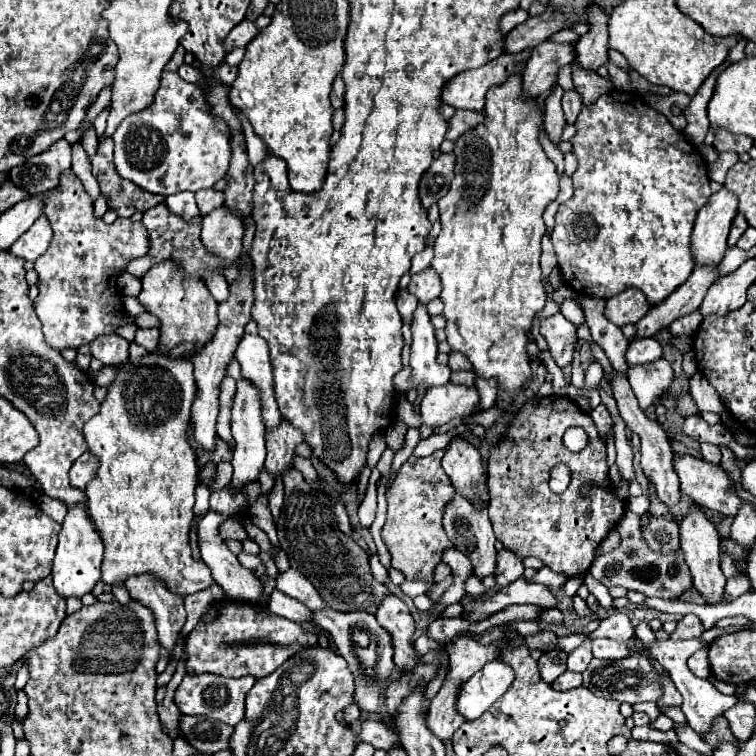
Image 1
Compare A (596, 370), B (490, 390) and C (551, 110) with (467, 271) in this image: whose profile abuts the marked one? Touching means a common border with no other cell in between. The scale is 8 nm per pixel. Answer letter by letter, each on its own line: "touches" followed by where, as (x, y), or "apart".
A: apart
B: touches (489, 379)
C: touches (543, 117)

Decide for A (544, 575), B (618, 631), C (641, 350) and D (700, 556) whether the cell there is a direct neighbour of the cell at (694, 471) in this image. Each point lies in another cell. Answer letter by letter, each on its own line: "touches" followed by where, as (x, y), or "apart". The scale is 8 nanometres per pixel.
A: apart
B: apart
C: apart
D: touches (699, 504)

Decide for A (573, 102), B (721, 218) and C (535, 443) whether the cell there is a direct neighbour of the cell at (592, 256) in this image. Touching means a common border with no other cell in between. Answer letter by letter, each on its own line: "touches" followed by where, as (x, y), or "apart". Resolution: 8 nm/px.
A: touches (578, 113)
B: touches (691, 230)
C: apart

